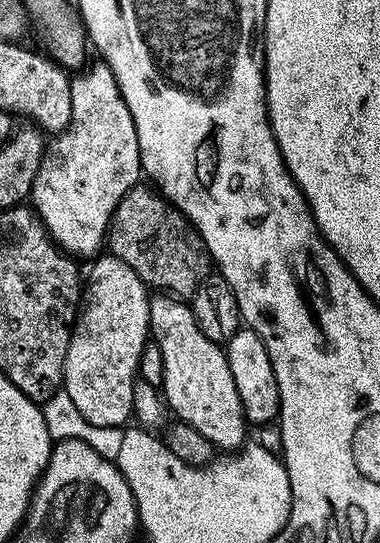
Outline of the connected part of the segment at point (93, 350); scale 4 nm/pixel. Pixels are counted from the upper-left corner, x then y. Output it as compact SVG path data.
M112 253L99 255L92 263L71 332L62 388L78 412L94 426L123 427L133 415L133 385L151 335L151 295L134 268Z

